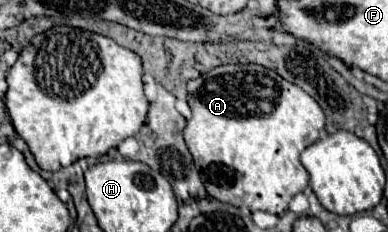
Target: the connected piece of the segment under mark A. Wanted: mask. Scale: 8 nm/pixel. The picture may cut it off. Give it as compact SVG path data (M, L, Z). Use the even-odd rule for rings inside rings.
M251 63L215 67L189 81L187 91L193 117L187 121L183 135L207 193L233 207L247 207L249 211L261 209L273 215L285 213L289 209L289 201L309 185L309 173L301 165L299 155L321 137L325 127L325 113L317 101L275 71Z

